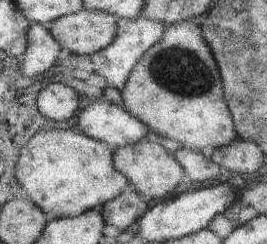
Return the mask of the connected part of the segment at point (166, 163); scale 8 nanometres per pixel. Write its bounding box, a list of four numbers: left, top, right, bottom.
[114,141,188,199]

